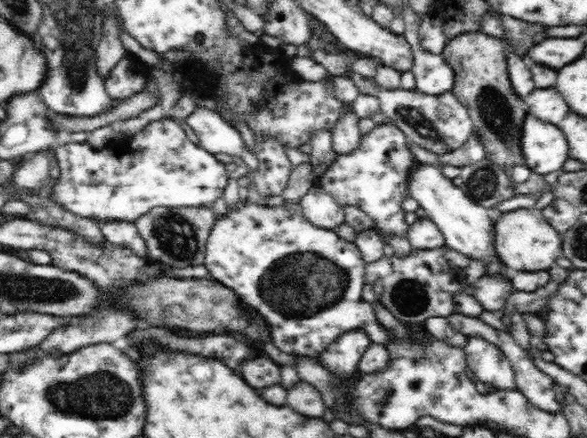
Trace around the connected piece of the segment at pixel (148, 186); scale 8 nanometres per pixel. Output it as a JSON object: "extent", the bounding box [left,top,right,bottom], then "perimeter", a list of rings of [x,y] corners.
{"extent":[50,117,230,222],"perimeter":[[[171,117],[150,121],[124,148],[98,150],[87,142],[68,142],[56,149],[60,176],[50,198],[69,212],[93,220],[133,222],[157,206],[211,206],[221,198],[230,173],[200,145],[193,144]]]}

